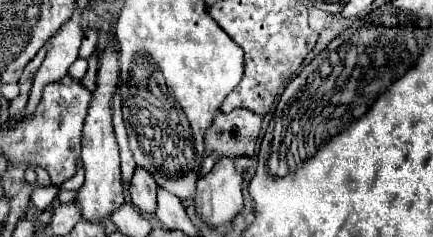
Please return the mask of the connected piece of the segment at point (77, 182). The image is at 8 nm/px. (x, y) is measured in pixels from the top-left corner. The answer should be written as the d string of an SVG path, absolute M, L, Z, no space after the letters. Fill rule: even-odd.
M79 160L79 164L77 164L77 174L75 174L73 178L69 178L61 188L65 188L65 190L79 190L79 188L83 186L83 180L85 180L85 170L83 170L83 164L81 164L81 160Z

